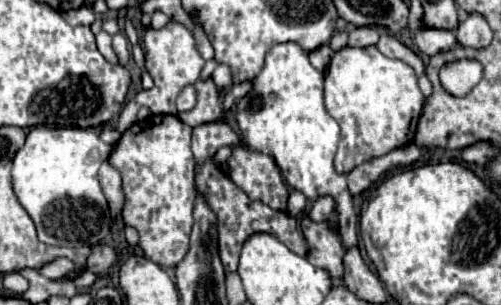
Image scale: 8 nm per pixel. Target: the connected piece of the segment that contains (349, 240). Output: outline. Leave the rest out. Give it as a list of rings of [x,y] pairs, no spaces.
[[[276,44],[266,54],[266,64],[254,78],[252,92],[238,100],[236,118],[242,132],[242,142],[252,150],[270,154],[284,172],[288,186],[300,190],[308,200],[316,200],[318,196],[334,198],[342,244],[348,248],[358,242],[358,216],[352,206],[346,175],[334,170],[340,126],[332,116],[328,116],[324,108],[322,88],[324,74],[310,64],[308,54],[298,44]]]

